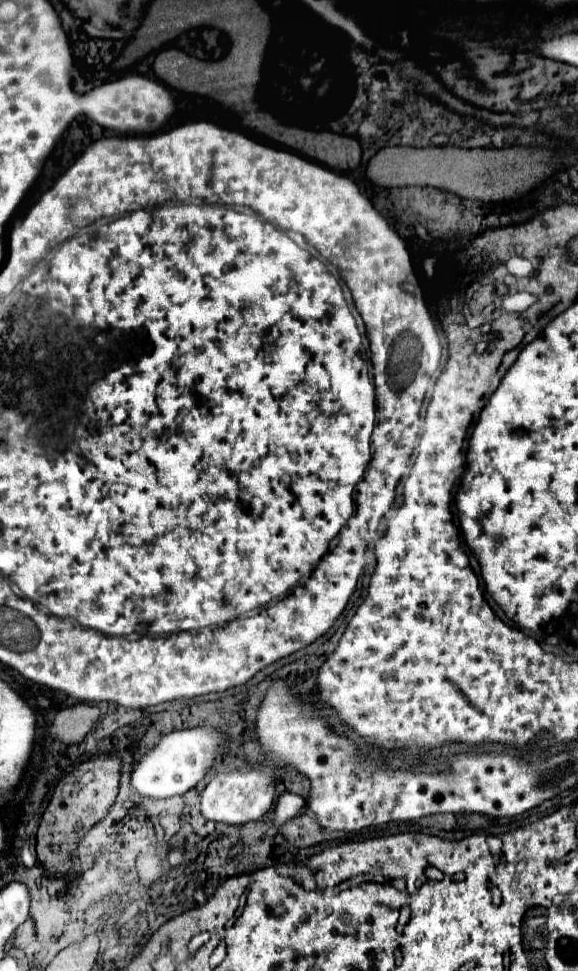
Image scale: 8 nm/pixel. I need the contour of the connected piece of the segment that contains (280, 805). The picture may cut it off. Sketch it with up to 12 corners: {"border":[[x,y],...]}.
{"border":[[281,794],[275,806],[275,822],[301,814],[305,800],[297,794]]}

